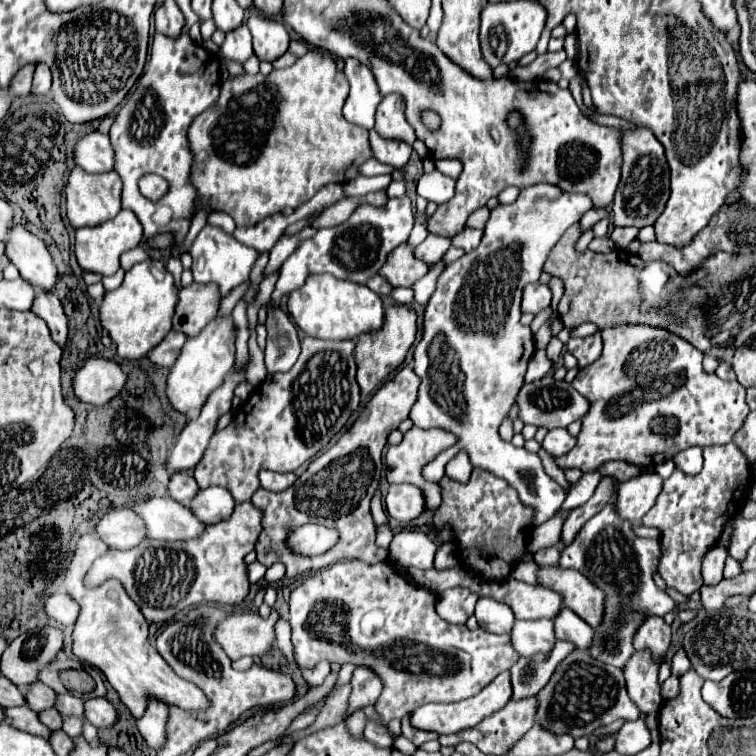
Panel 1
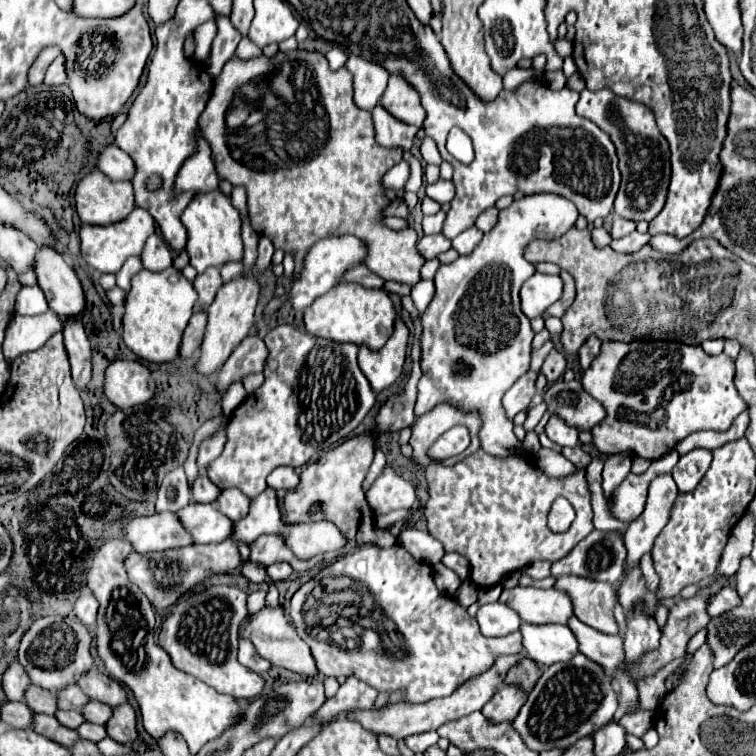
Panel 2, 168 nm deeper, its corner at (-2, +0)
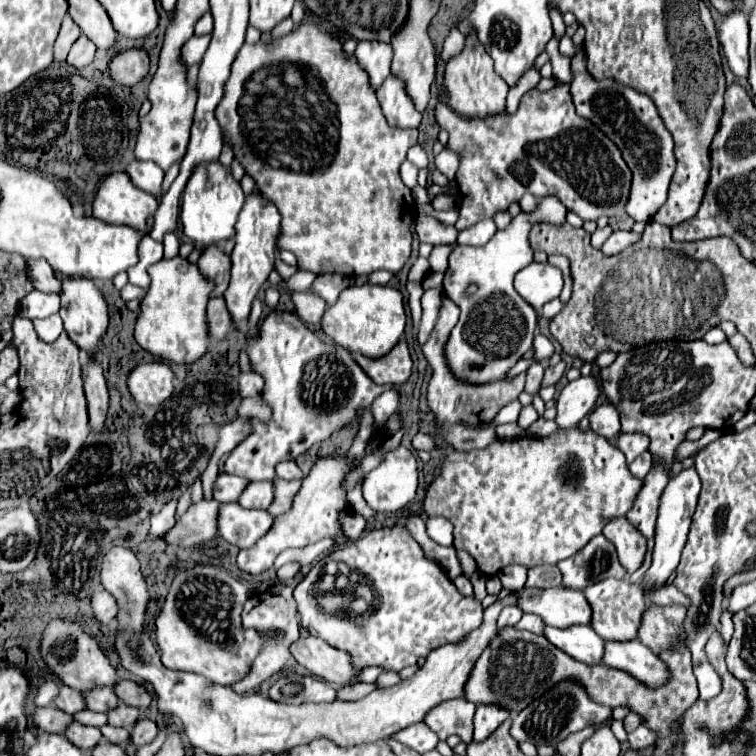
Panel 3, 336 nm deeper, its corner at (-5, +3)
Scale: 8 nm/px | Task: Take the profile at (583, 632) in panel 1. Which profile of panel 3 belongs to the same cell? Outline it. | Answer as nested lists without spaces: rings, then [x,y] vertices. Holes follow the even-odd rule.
[[[637,639],[633,641],[605,641],[603,663],[635,675],[647,687],[659,687],[667,683],[669,673],[663,661],[651,653]]]

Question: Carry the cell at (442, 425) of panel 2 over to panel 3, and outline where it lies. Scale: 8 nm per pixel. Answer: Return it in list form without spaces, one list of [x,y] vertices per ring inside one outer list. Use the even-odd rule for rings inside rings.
[[[449,299],[443,301],[437,325],[429,337],[429,341],[423,345],[423,355],[427,357],[433,377],[427,387],[427,407],[435,415],[435,427],[437,437],[441,437],[445,443],[451,443],[457,451],[471,451],[471,449],[485,449],[491,445],[497,437],[495,433],[495,417],[497,413],[511,401],[519,397],[525,385],[525,373],[521,373],[515,381],[515,385],[467,385],[461,381],[455,381],[451,377],[451,371],[447,369],[447,363],[443,361],[443,341],[447,341],[451,329],[455,327],[459,319],[459,307],[451,303]]]

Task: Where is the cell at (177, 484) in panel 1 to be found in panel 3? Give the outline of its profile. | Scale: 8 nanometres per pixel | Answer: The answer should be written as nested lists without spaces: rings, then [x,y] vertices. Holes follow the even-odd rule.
[[[221,473],[213,485],[213,499],[219,503],[231,503],[237,501],[239,493],[245,489],[249,481],[243,477],[235,477],[235,475],[227,475]]]

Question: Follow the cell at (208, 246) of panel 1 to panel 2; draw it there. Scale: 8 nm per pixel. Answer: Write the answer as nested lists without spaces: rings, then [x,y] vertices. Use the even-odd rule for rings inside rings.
[[[220,188],[212,192],[198,192],[190,200],[190,204],[182,212],[182,224],[186,226],[188,232],[188,242],[186,242],[186,252],[190,256],[190,264],[198,270],[204,272],[208,266],[222,266],[224,262],[230,260],[242,260],[244,248],[242,248],[242,238],[240,238],[240,212],[232,206],[230,196],[222,194]]]

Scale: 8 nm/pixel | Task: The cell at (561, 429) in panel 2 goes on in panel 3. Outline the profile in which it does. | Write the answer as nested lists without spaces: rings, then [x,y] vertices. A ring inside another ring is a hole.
[[[579,377],[563,387],[557,399],[555,423],[559,429],[573,429],[595,407],[599,399],[599,381],[595,377]]]

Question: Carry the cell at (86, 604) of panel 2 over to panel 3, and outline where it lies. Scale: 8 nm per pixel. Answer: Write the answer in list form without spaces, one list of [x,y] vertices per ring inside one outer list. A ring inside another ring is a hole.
[[[99,589],[99,591],[95,591],[91,595],[91,609],[93,609],[95,619],[101,621],[103,625],[107,625],[109,621],[113,621],[115,613],[117,613],[115,599],[105,589]]]

